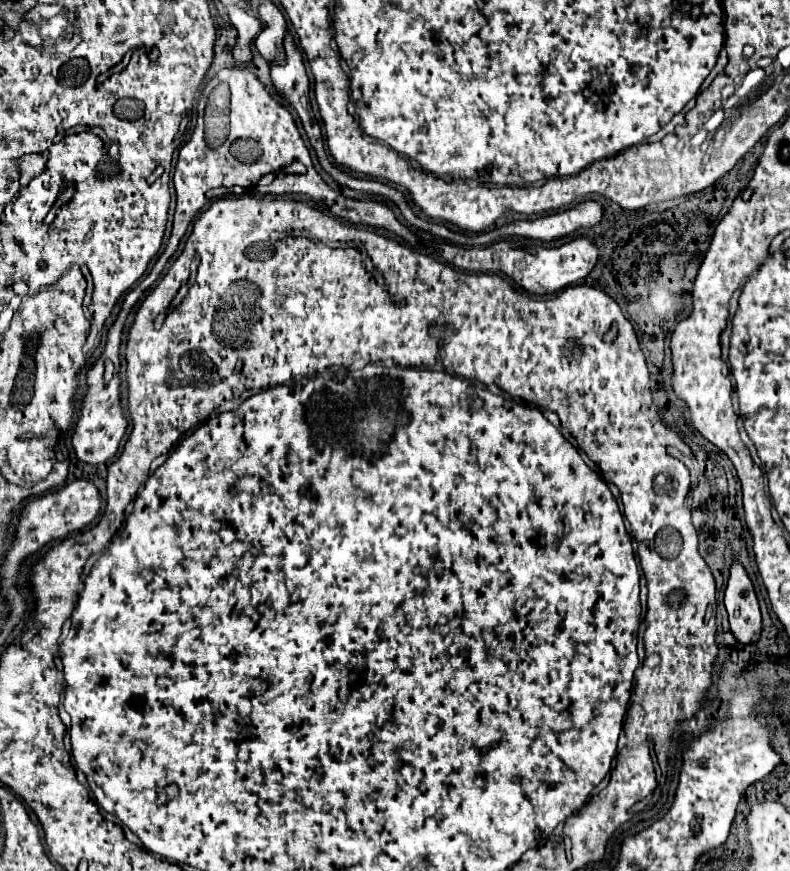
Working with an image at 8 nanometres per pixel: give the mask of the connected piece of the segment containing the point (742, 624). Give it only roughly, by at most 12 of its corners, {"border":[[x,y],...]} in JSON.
{"border":[[734,562],[724,596],[740,644],[760,638],[754,586]]}

